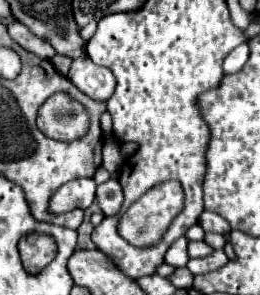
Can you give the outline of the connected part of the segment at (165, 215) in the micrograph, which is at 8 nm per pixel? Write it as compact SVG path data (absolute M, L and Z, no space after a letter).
M167 180L161 182L157 186L153 186L151 190L147 190L137 202L133 202L129 206L129 210L121 216L119 220L119 234L131 242L133 246L149 246L157 242L157 236L171 224L171 218L175 218L179 214L183 206L183 190L181 184L177 180Z

